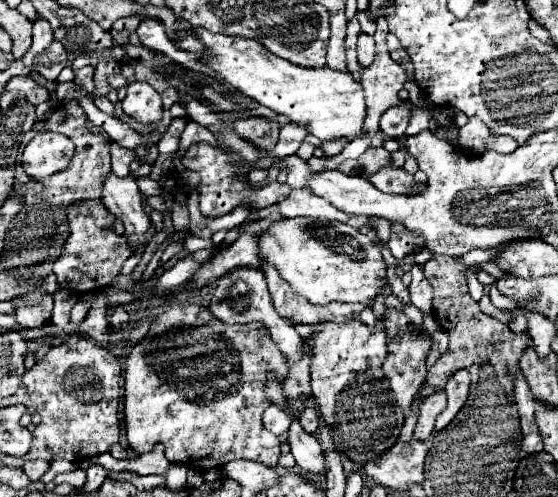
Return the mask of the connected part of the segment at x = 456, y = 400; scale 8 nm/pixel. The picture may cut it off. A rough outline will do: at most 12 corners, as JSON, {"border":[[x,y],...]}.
{"border":[[459,369],[445,385],[449,403],[437,417],[441,431],[465,405],[469,395],[469,371]]}

